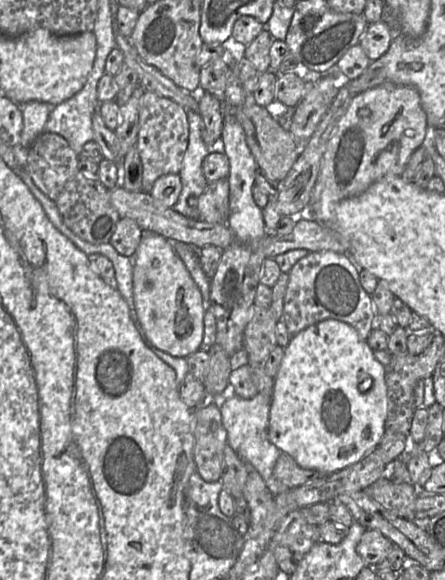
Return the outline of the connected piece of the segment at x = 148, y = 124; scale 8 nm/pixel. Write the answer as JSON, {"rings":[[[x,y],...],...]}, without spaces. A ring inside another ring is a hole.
{"rings":[[[146,91],[140,102],[137,148],[142,161],[142,189],[149,193],[154,182],[167,173],[180,172],[189,142],[187,111],[178,103]]]}

